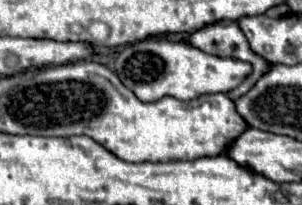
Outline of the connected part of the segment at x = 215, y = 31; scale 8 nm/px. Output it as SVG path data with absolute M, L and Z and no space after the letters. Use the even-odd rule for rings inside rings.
M238 22L206 24L200 30L192 32L186 38L186 44L200 48L206 54L214 54L214 56L222 56L222 58L238 58L238 60L250 62L254 66L254 72L238 88L228 92L228 98L232 98L232 100L238 100L240 96L244 96L258 82L258 78L262 78L262 74L266 74L268 68L272 66L266 58L252 52Z

